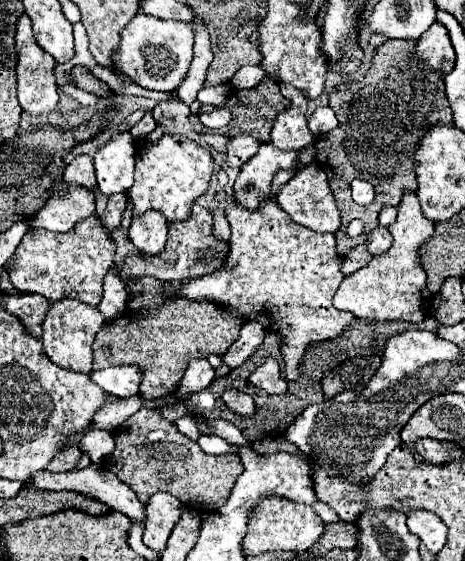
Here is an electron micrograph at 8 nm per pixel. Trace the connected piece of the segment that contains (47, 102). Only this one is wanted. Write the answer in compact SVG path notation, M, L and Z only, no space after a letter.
M22 16L22 20L18 20L16 48L18 48L18 68L16 68L16 72L18 72L18 100L24 108L24 112L34 118L52 112L52 108L56 108L56 104L58 104L56 78L54 78L56 60L38 46L34 30L32 30L32 20L28 16Z

